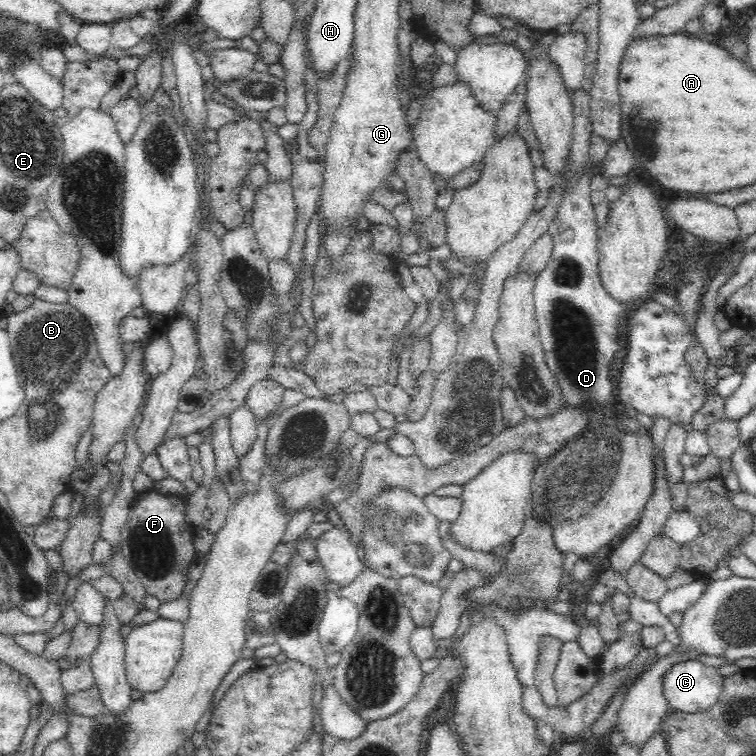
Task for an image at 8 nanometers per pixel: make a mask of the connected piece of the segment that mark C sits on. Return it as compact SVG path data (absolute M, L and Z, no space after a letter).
M686 659L672 663L664 673L661 683L663 696L670 708L674 711L682 711L689 716L708 709L716 702L722 692L723 677L716 667L708 666L700 660Z

